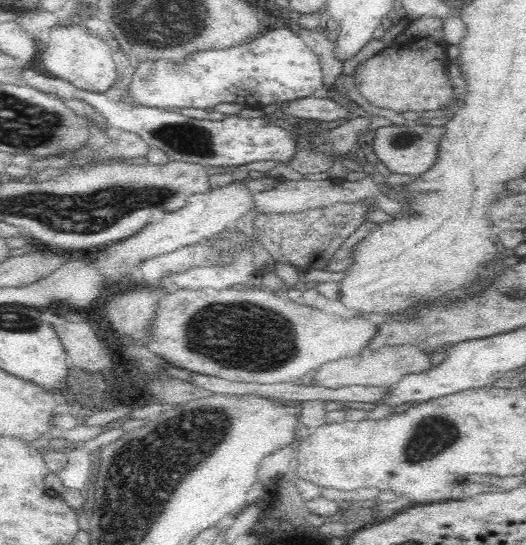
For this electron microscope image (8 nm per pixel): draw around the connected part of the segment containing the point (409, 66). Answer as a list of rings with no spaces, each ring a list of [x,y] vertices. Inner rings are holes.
[[[432,16],[412,19],[403,34],[397,36],[387,48],[357,67],[355,88],[371,105],[400,115],[408,111],[423,113],[443,109],[455,99],[447,84],[447,77],[443,74],[443,71],[447,72],[449,64],[445,60],[448,45],[441,32],[441,20]]]

